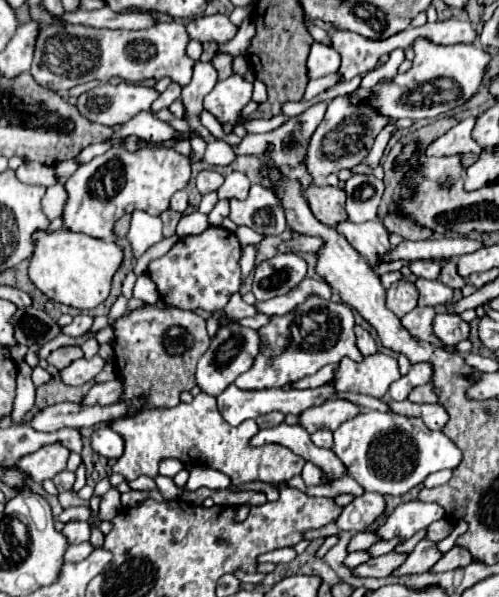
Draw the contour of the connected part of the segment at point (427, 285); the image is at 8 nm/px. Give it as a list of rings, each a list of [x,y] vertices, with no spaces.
[[[419,278],[415,282],[419,290],[419,306],[439,306],[439,304],[451,304],[453,290],[439,280],[427,280]]]

